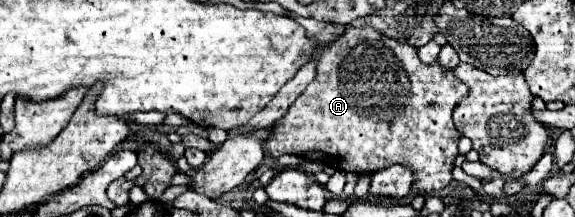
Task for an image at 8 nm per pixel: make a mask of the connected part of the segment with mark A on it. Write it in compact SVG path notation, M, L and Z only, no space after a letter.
M370 26L348 30L340 40L324 48L322 58L318 60L318 74L308 84L308 88L294 100L286 116L280 118L272 136L264 142L272 158L282 154L298 154L306 160L322 162L334 166L342 172L376 172L388 164L406 164L414 170L414 194L434 194L442 190L450 180L454 168L454 158L458 154L460 132L452 122L452 110L464 98L468 88L452 76L452 70L440 64L422 64L416 56L416 48L400 44L388 36L380 36Z

